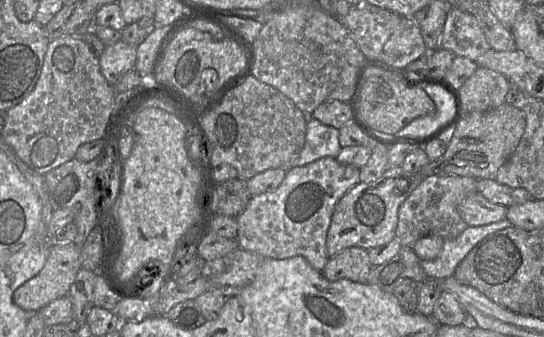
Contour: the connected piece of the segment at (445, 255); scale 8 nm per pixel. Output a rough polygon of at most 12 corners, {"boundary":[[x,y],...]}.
{"boundary":[[507,220],[468,226],[444,240],[439,255],[421,260],[427,280],[453,277],[457,265]]}

